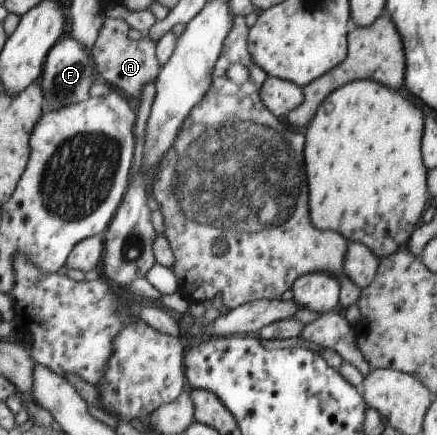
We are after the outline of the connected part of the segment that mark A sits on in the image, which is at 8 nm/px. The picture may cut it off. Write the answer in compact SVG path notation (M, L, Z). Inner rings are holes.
M105 18L102 31L90 50L90 56L95 63L96 74L112 89L122 90L123 94L134 99L140 99L144 85L158 78L161 62L157 58L157 44L143 34L141 40L130 40L127 33L130 27L123 19Z

